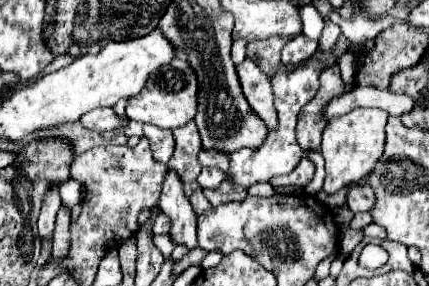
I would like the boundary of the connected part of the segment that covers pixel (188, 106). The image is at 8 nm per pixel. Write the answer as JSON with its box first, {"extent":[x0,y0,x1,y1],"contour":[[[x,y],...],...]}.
{"extent":[127,54,197,128],"contour":[[[177,54],[171,64],[159,68],[159,72],[151,74],[151,80],[147,80],[143,92],[139,96],[129,98],[127,102],[127,118],[137,122],[149,122],[159,128],[179,128],[185,126],[189,120],[195,118],[195,106],[197,106],[197,78],[193,68],[187,64],[185,54]]]}

